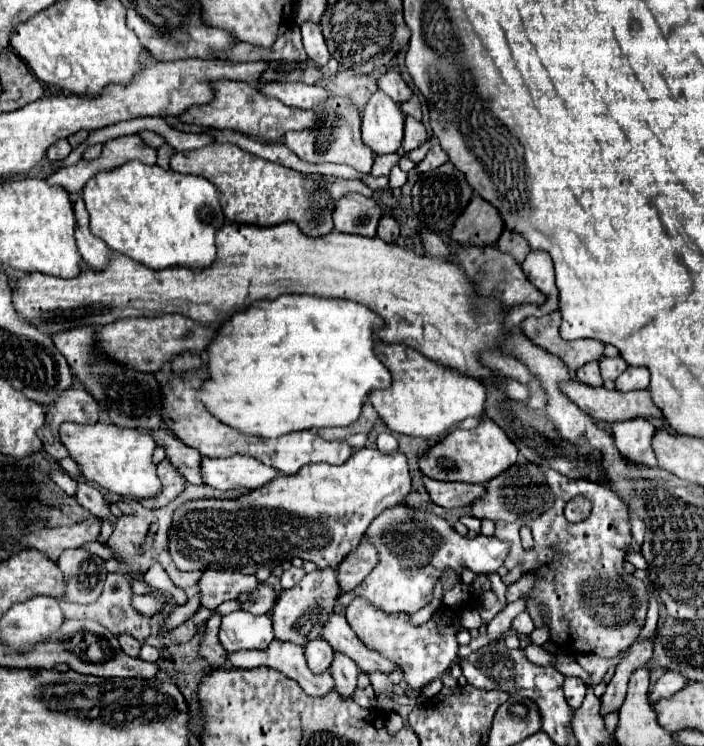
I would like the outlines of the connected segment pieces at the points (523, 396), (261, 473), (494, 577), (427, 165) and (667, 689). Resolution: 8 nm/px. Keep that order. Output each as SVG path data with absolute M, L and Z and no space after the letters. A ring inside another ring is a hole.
M512 379L506 381L506 393L508 393L508 397L512 397L512 399L516 399L520 403L528 401L528 389L518 381L512 381Z
M232 455L228 459L204 459L200 463L204 473L204 483L214 489L232 489L232 487L246 487L246 489L260 489L268 485L278 471L248 457L248 455Z
M494 572L490 575L490 582L491 582L491 590L498 597L503 608L506 607L506 605L508 604L505 596L507 585L503 583L500 575L497 572Z
M434 145L434 147L426 153L426 157L416 165L416 171L418 171L418 173L426 173L426 171L430 171L430 169L436 169L436 167L444 165L446 161L448 161L446 151L444 151L440 145Z
M666 671L654 685L654 691L650 693L650 703L654 705L658 699L662 697L672 697L674 693L678 693L688 681L680 675L680 673L674 673L674 671Z

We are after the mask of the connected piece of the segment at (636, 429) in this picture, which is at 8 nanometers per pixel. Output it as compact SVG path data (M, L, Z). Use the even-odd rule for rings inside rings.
M628 419L612 423L612 437L616 447L620 449L622 457L636 465L654 467L654 453L652 453L652 437L656 427L646 419Z

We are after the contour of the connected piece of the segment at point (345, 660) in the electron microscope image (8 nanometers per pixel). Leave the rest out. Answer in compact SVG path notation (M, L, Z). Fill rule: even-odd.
M336 653L334 655L334 661L330 665L330 673L332 673L334 681L336 681L336 691L344 699L352 697L354 695L354 689L356 689L356 677L358 677L356 663L350 657L346 657L342 653Z

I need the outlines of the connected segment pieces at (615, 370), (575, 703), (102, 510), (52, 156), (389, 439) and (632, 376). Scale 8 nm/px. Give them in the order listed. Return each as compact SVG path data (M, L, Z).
M604 357L600 361L600 371L602 371L602 379L616 379L624 369L626 369L626 361L622 357L614 357L614 359L608 359Z
M566 677L562 689L564 689L564 697L566 697L568 705L572 709L580 709L582 701L586 697L586 685L584 685L584 681L578 679L578 677Z
M80 483L78 485L78 495L76 495L76 501L88 509L92 515L98 515L100 519L108 519L112 525L116 523L116 517L110 513L102 493L98 491L98 487L94 485L88 485L88 483Z
M60 139L60 141L56 141L50 149L48 149L48 159L50 161L62 161L62 159L66 159L68 157L68 153L72 151L72 147L68 145L68 141L66 139Z
M380 433L378 435L378 451L390 455L396 451L396 439L392 433Z
M628 367L616 379L616 389L618 391L638 391L638 389L648 389L648 383L650 383L650 371L646 367Z

